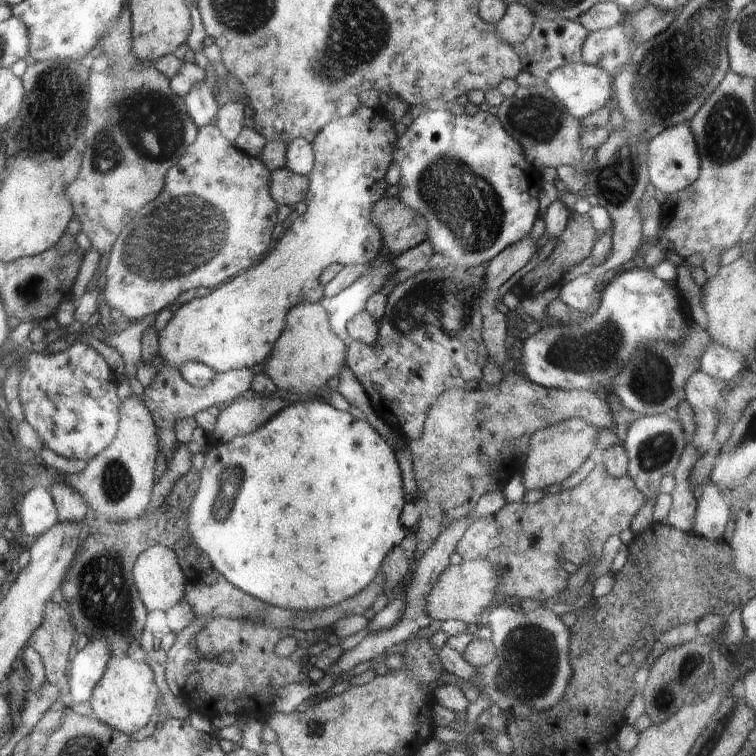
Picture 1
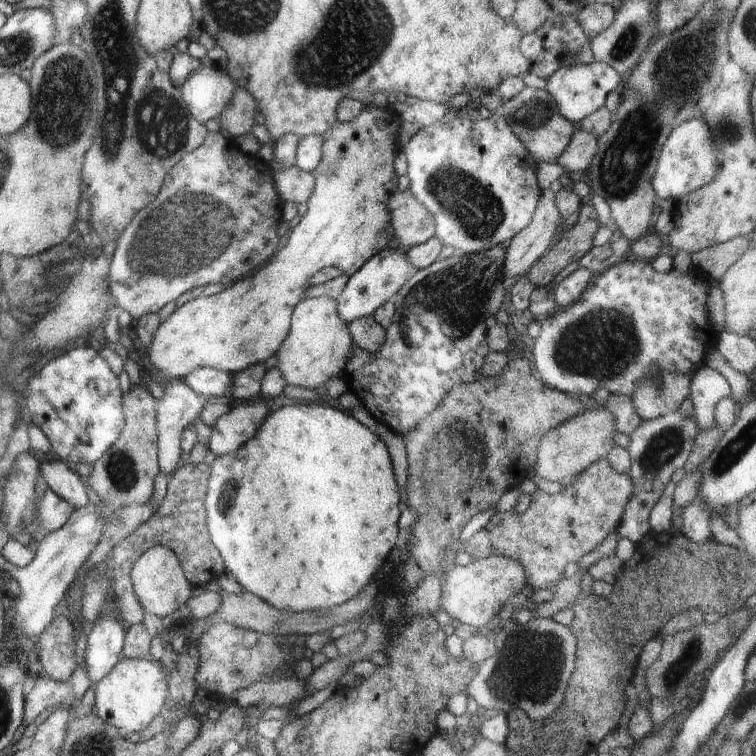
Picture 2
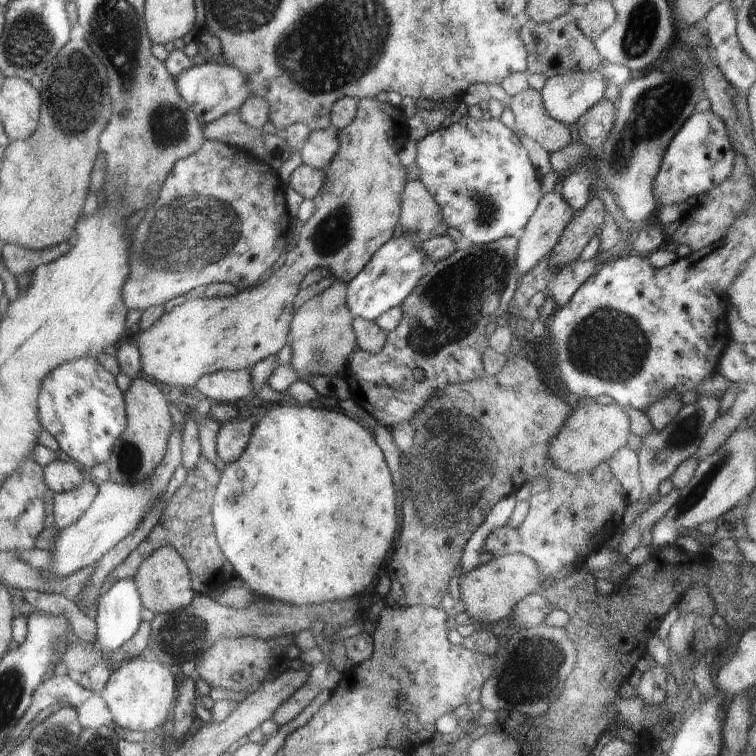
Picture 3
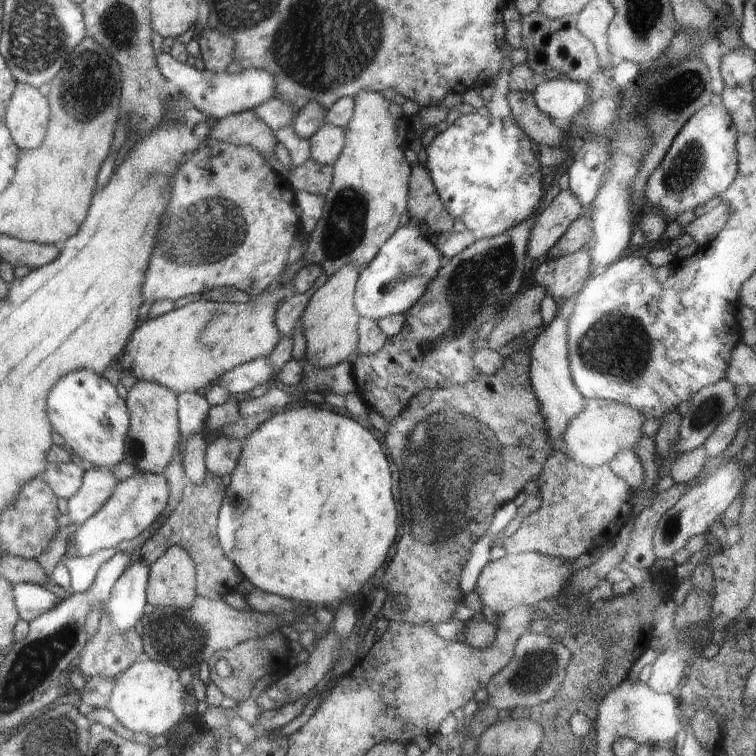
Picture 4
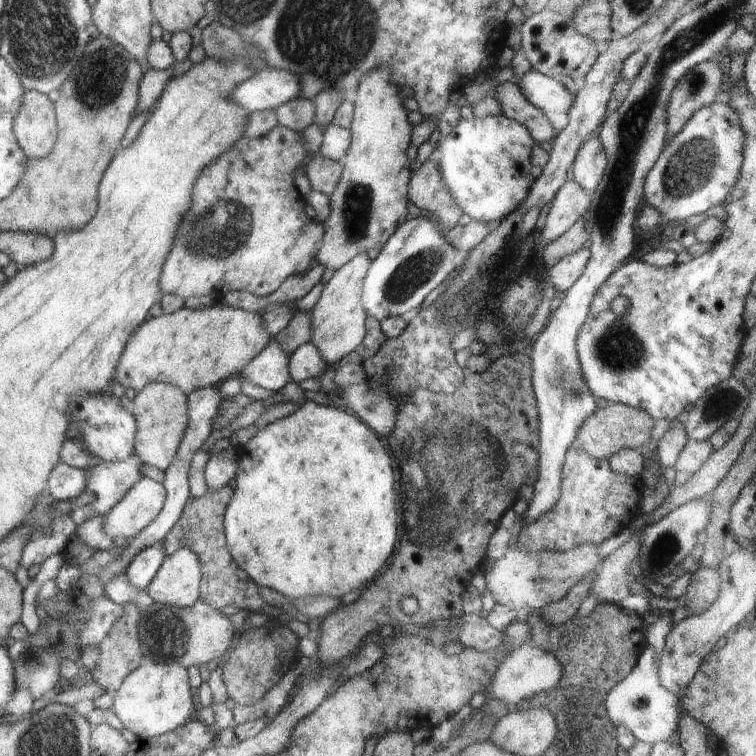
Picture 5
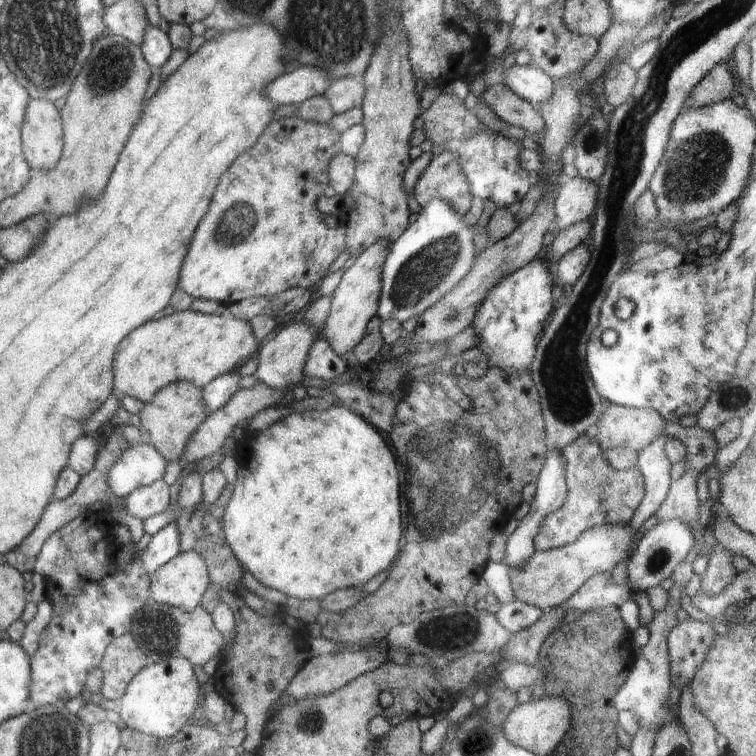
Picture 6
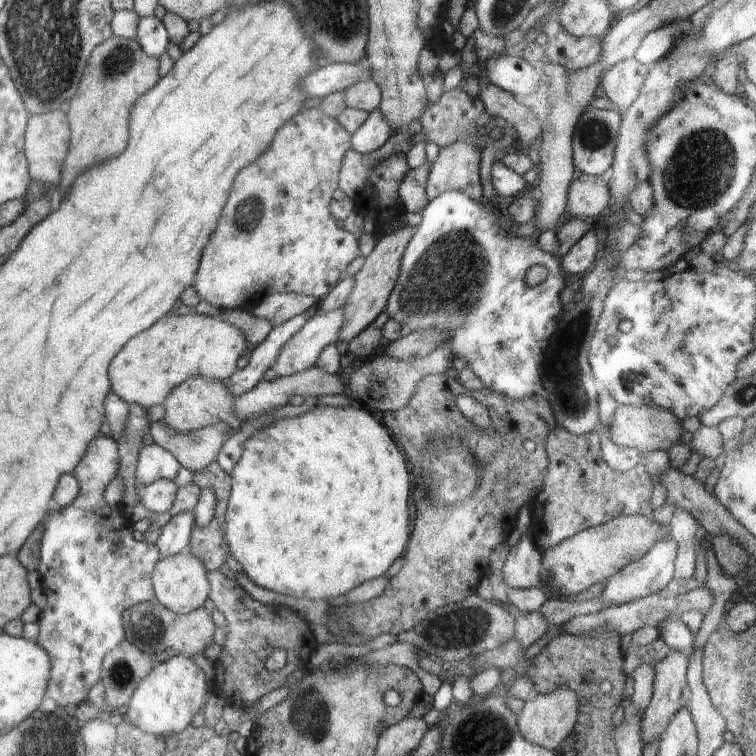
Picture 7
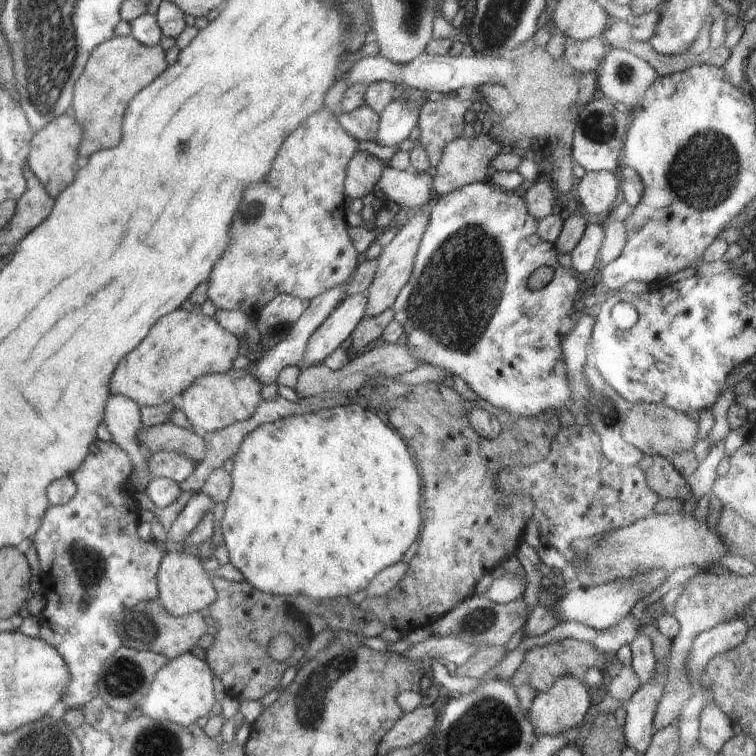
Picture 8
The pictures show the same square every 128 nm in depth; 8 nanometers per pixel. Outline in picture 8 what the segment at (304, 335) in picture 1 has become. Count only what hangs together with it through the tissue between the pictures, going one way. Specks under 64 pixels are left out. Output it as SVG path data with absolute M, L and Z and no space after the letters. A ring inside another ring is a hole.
M430 206L408 214L398 234L392 238L389 244L382 247L379 256L376 258L378 268L376 268L374 280L364 292L366 300L368 300L366 312L364 312L365 316L379 316L387 308L391 308L400 289L404 288L408 284L408 280L412 278L412 266L416 262L416 252L420 248L420 240L428 228L428 220L430 220Z

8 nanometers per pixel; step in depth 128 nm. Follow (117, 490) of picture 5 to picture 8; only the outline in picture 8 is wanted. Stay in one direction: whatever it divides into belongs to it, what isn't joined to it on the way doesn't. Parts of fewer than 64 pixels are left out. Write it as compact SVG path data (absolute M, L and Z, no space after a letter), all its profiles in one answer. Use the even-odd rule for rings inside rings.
M172 450L151 454L148 456L147 465L153 477L164 476L181 483L194 474L197 463L192 462L192 458Z

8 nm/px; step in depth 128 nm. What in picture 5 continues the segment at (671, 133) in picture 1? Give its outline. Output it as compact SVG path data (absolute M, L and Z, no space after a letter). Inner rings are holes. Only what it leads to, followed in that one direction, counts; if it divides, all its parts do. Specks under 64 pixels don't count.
M718 101L698 109L682 126L682 130L676 136L672 136L672 140L668 140L652 170L648 172L644 181L644 204L653 206L666 218L680 218L680 220L722 204L728 195L732 194L738 182L743 154L744 130L738 112L729 103Z

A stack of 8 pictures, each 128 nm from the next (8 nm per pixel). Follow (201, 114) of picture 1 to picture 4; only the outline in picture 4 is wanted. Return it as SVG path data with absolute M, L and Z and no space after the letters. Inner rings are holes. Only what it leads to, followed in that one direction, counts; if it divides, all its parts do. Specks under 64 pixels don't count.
M160 52L156 56L158 68L164 78L170 82L179 94L186 96L194 108L198 108L202 114L208 114L214 120L226 118L231 114L238 114L242 111L254 110L262 102L276 98L276 80L274 76L266 70L243 69L240 72L229 74L226 72L198 71L188 63L181 63L174 60L170 53Z

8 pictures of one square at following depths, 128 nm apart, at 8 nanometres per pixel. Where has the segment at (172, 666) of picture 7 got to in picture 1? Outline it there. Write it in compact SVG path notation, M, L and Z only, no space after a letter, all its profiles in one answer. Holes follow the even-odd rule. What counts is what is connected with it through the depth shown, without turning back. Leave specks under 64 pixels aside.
M110 656L106 671L92 692L90 703L94 708L93 716L112 729L131 736L148 724L160 701L160 690L153 671L145 661Z

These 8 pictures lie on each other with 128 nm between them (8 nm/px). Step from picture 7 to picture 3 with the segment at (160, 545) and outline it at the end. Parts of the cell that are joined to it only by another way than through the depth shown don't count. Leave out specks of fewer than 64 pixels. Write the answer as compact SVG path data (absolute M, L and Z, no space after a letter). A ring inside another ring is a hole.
M124 578L116 581L110 590L106 590L98 600L96 621L96 637L95 640L100 646L100 652L104 658L110 658L120 646L124 645L126 641L130 640L136 630L140 626L142 620L142 600L140 600L140 592L136 586L134 578Z

